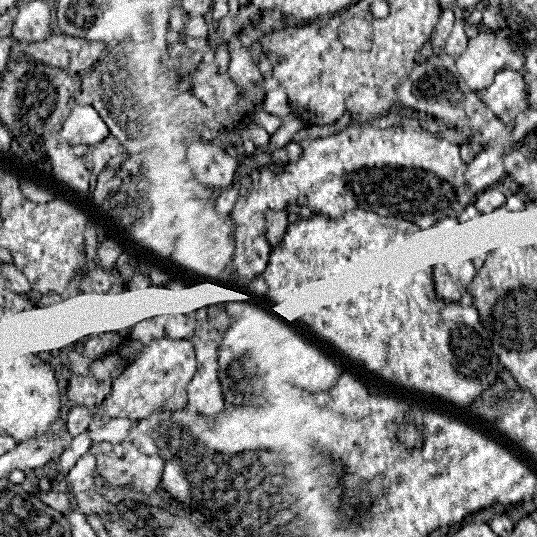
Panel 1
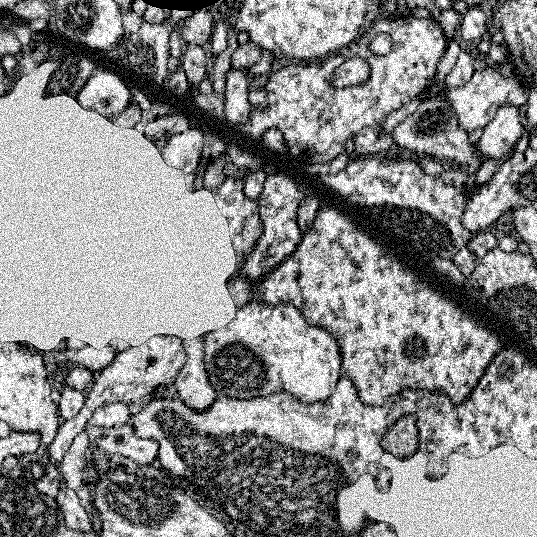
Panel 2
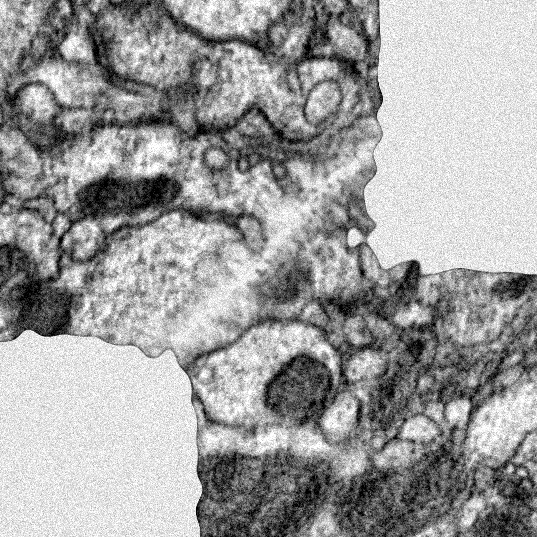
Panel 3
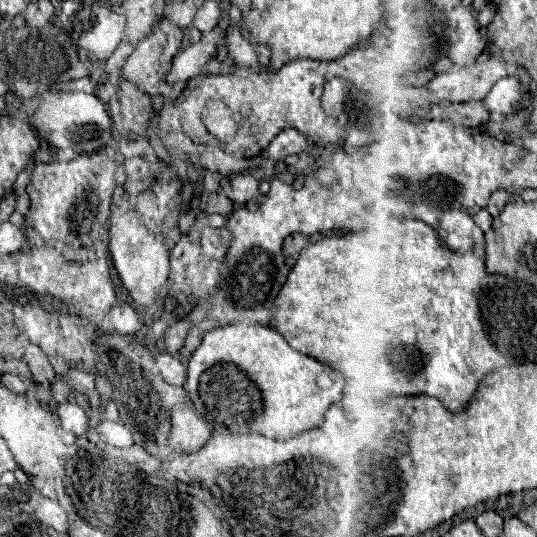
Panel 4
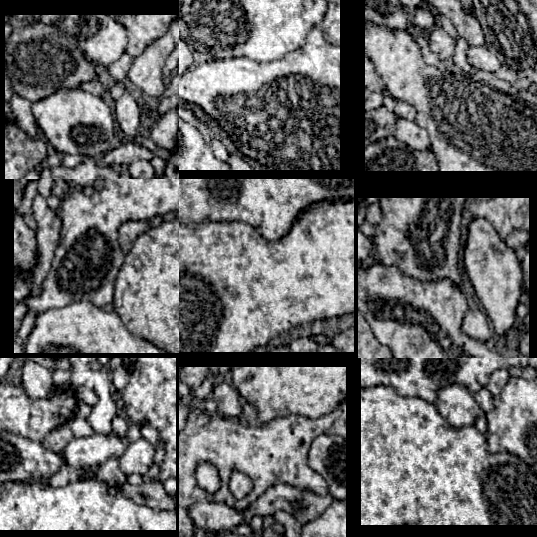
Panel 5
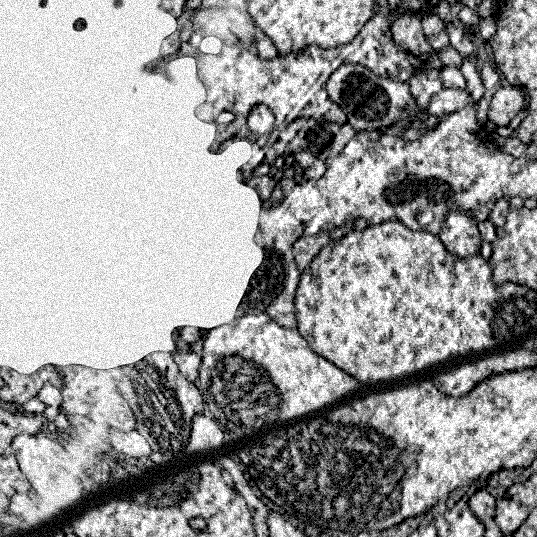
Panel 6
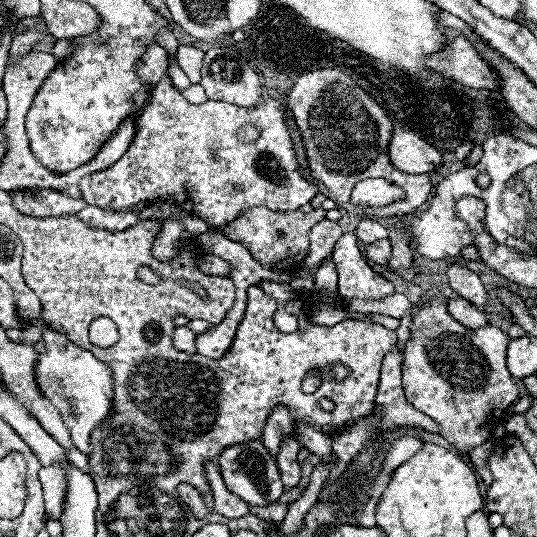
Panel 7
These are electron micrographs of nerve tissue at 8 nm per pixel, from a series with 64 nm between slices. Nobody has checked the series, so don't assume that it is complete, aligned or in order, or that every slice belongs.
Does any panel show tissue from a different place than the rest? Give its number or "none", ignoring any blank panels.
7

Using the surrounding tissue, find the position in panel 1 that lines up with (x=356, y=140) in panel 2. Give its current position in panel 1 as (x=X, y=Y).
(x=356, y=100)

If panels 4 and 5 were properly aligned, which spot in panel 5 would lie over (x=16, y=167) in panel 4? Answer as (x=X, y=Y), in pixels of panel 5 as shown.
(x=23, y=169)

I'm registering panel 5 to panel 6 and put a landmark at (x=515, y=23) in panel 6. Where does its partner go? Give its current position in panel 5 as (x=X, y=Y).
(x=145, y=374)

